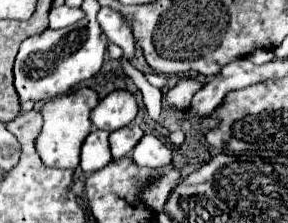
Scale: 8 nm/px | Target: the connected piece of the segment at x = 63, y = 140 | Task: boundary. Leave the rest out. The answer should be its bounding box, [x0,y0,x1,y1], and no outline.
[35,88,97,168]

